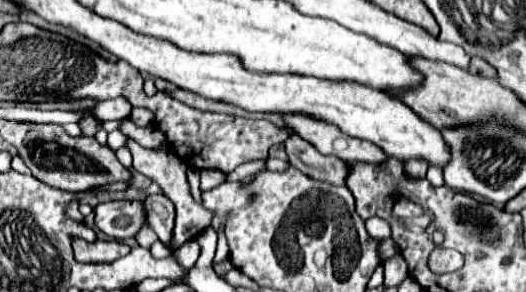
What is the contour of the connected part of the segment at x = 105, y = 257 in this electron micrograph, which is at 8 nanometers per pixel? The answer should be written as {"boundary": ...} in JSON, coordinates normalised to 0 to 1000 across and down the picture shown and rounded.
{"boundary":[[[141,815],[141,880],[144,894],[160,894],[160,901],[209,901],[221,894],[236,873],[247,866],[247,846],[232,825],[156,825],[152,815]]]}

